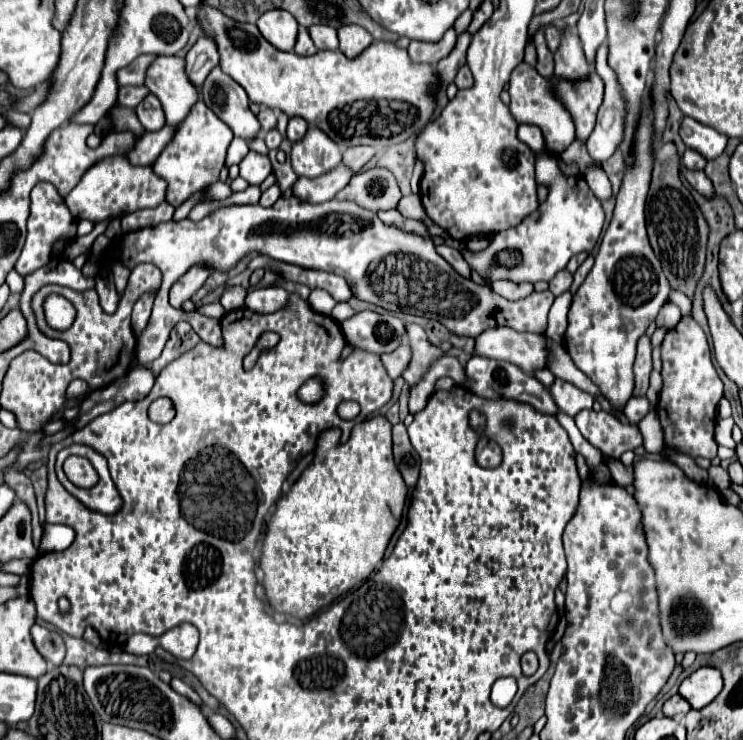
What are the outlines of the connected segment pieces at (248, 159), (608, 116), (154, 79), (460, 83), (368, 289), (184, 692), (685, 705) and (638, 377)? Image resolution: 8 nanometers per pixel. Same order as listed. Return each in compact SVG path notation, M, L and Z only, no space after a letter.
M249 152L241 164L241 178L245 178L249 184L261 184L269 174L271 174L271 162L267 156L261 156L261 154L255 154L255 152Z
M601 44L595 58L595 70L605 82L605 98L597 114L595 130L587 140L587 150L597 162L609 160L615 150L621 146L625 138L625 122L627 122L627 102L623 98L623 90L619 86L615 70L607 62L609 46Z
M159 56L147 70L145 86L159 98L167 124L183 122L201 98L185 72L185 58L179 56Z
M467 64L461 66L461 70L457 72L457 78L455 78L455 84L457 88L469 88L473 84L473 76L471 76L471 70Z
M295 196L279 198L273 206L263 208L261 204L249 204L249 206L231 206L225 210L217 210L217 214L211 214L209 218L203 218L199 222L193 222L189 218L179 220L179 222L165 222L157 224L151 228L139 228L133 232L123 234L123 238L115 244L115 252L111 250L109 256L105 258L105 266L111 268L113 260L121 262L129 270L135 268L141 262L151 262L163 272L163 284L161 290L155 298L153 304L153 314L151 320L143 332L143 336L137 342L137 358L143 364L151 364L161 356L161 350L169 338L171 328L179 321L187 321L193 330L201 336L203 342L211 346L223 346L223 332L221 324L215 318L207 318L201 312L186 312L177 310L169 304L169 290L171 286L191 268L191 266L207 266L217 272L229 272L237 262L241 262L247 254L257 252L257 254L267 254L273 260L281 260L287 264L297 264L303 268L313 268L313 270L325 270L333 272L337 276L343 276L355 298L371 302L375 306L381 306L391 312L405 312L405 314L415 314L415 316L439 316L439 322L445 324L451 332L461 334L461 336L471 336L481 334L481 330L495 328L495 326L509 326L519 332L537 332L543 334L547 328L547 312L553 304L553 294L549 290L545 292L533 292L531 296L509 302L495 294L489 286L477 286L473 280L461 278L437 252L431 240L423 240L415 234L405 234L397 228L391 228L383 224L373 212L361 210L353 202L341 202L341 200L331 200L323 204L309 204L301 202Z
M173 678L171 680L171 686L181 694L181 696L187 696L193 704L197 704L197 706L203 706L203 702L201 702L201 698L199 698L199 694L191 688L191 686L187 686L181 678Z
M679 694L671 696L671 698L663 704L663 714L665 714L665 716L673 716L673 718L681 718L681 716L685 716L689 710L691 710L689 702L687 702L685 698L681 698Z
M641 336L637 344L637 360L635 360L635 390L633 396L645 396L649 388L651 374L651 344L647 336Z

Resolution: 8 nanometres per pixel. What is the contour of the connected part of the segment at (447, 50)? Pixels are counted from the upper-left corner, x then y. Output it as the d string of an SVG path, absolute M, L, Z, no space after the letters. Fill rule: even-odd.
M447 30L445 38L441 38L441 42L411 42L409 44L409 56L413 62L417 64L437 64L441 58L447 58L451 54L451 50L455 48L457 42L457 32L455 30Z

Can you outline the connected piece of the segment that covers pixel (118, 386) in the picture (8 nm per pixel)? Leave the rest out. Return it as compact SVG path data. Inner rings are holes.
M143 366L131 368L125 378L115 380L107 388L95 390L81 404L81 412L79 412L77 420L75 420L75 426L83 428L93 418L97 418L97 416L113 410L115 406L119 406L125 400L143 400L151 392L153 382L155 382L155 376L151 374L151 370L147 370Z

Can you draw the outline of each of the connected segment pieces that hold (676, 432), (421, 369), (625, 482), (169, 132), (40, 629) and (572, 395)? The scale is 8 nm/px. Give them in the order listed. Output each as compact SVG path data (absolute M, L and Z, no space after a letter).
M683 316L675 328L667 330L661 344L661 360L663 390L657 402L657 416L661 420L665 446L691 458L713 460L717 456L713 428L717 422L717 404L723 398L723 382L713 368L707 336L691 316Z
M407 324L407 334L409 334L409 344L413 348L413 356L409 368L403 372L403 378L409 386L415 386L421 380L421 374L425 374L431 368L431 364L439 360L445 352L439 346L433 346L427 340L425 330L417 324Z
M607 458L607 468L611 472L611 478L621 484L621 486L633 486L633 464L625 466L621 460L615 458Z
M165 126L157 132L145 132L135 148L129 152L129 162L133 162L135 166L145 166L145 164L153 164L157 160L157 156L165 150L165 146L173 140L175 136L175 126Z
M37 624L37 626L31 628L31 636L33 636L33 642L35 642L37 650L41 652L41 656L47 662L51 662L53 666L63 662L63 658L65 658L65 642L63 642L59 632Z
M555 378L555 382L549 386L549 392L551 392L557 408L569 416L575 416L579 410L593 406L591 394L585 394L583 390L579 390L577 386L573 386L561 378Z

